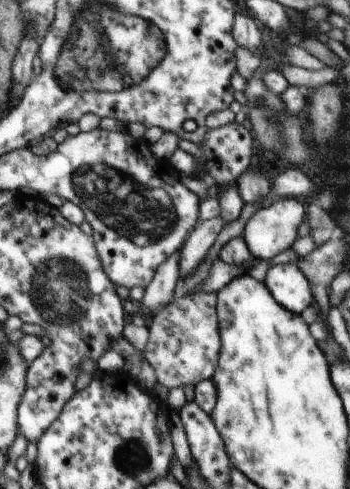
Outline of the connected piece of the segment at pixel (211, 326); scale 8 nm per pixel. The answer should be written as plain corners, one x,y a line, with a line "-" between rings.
196,292
174,298
152,318
143,354
163,386
195,386
215,374
221,348
216,306
216,292

